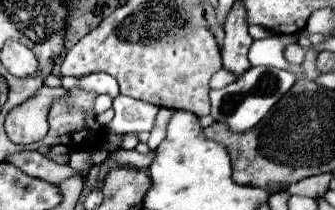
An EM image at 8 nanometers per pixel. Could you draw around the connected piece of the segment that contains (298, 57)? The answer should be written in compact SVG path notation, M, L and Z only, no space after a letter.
M289 44L289 46L285 48L285 58L287 58L287 62L291 62L291 64L303 64L305 54L307 54L307 50L305 50L303 46L299 46L299 44Z

